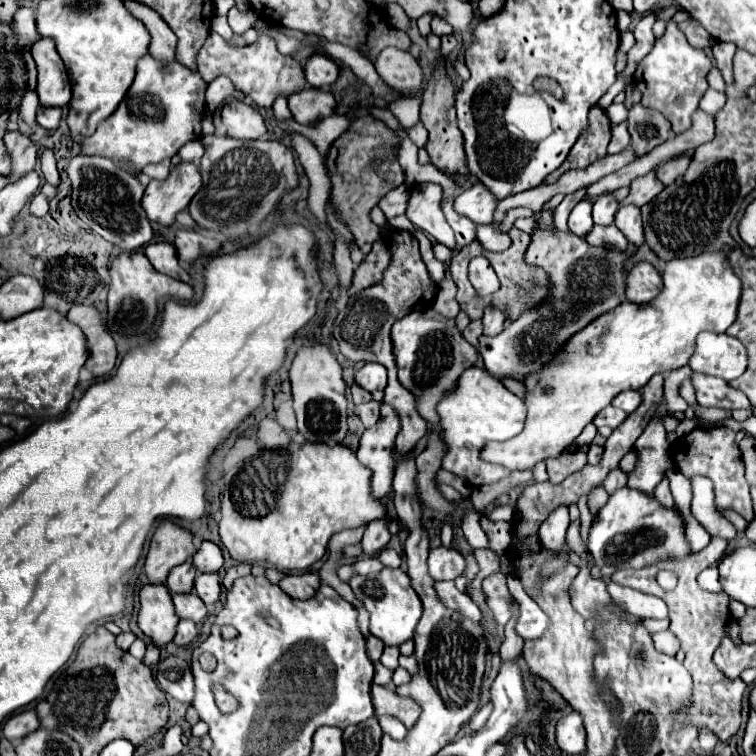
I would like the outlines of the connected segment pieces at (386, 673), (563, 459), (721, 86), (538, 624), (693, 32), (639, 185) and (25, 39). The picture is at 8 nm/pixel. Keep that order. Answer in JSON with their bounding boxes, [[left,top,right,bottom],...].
[[373,662,393,684],[545,446,587,484],[707,66,725,90],[507,574,549,638],[677,20,713,48],[621,172,665,208],[13,6,37,48]]

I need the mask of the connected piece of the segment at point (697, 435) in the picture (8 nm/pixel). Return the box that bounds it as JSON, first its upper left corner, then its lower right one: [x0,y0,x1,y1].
[673,428,753,520]

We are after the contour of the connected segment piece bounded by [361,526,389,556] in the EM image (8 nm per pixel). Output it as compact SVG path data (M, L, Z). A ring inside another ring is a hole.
M367 526L361 544L363 544L363 552L371 556L373 552L383 550L389 544L389 540L377 540L377 526Z

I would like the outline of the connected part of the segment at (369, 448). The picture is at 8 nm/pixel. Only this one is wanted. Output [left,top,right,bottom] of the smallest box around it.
[357,404,399,498]

